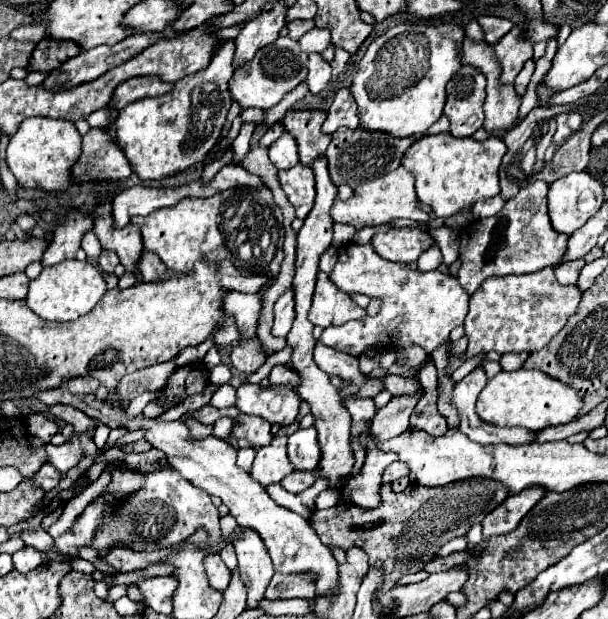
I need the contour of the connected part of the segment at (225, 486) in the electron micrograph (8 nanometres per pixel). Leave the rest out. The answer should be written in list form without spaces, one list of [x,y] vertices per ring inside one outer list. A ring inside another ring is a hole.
[[[52,389],[44,391],[38,395],[42,405],[56,405],[56,403],[66,403],[72,405],[80,411],[84,411],[88,417],[100,419],[100,423],[108,425],[110,429],[116,427],[128,427],[130,431],[136,429],[146,429],[146,441],[152,443],[152,447],[164,451],[168,463],[180,471],[184,479],[194,483],[196,487],[204,489],[210,495],[216,495],[224,501],[224,505],[230,509],[230,515],[238,521],[238,525],[256,529],[260,533],[264,545],[268,547],[268,553],[272,557],[272,565],[276,573],[314,573],[314,587],[316,587],[316,597],[328,597],[340,593],[340,577],[338,577],[338,561],[334,559],[332,551],[328,545],[320,541],[312,525],[302,519],[298,513],[276,505],[266,489],[250,479],[250,475],[236,465],[236,449],[228,445],[228,441],[218,439],[218,437],[206,437],[202,441],[194,441],[188,433],[188,427],[184,419],[170,421],[170,423],[160,423],[156,419],[144,419],[142,415],[134,419],[126,419],[122,409],[112,407],[110,403],[102,403],[96,399],[96,395],[70,395],[64,393],[62,389]]]

